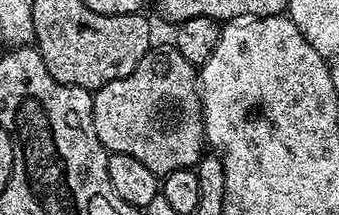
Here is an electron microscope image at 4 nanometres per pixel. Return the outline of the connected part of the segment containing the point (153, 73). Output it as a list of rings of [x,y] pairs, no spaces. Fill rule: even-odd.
[[[150,49],[143,61],[139,61],[139,65],[127,73],[127,77],[111,81],[92,92],[95,133],[105,150],[115,155],[127,153],[127,157],[143,161],[143,165],[147,165],[147,169],[159,177],[184,167],[196,168],[203,154],[199,150],[197,137],[205,137],[205,127],[199,127],[198,117],[187,117],[187,125],[179,121],[179,131],[157,117],[157,107],[161,107],[167,99],[185,103],[185,107],[189,107],[193,105],[191,93],[199,90],[198,68],[187,61],[183,53],[168,50]]]

